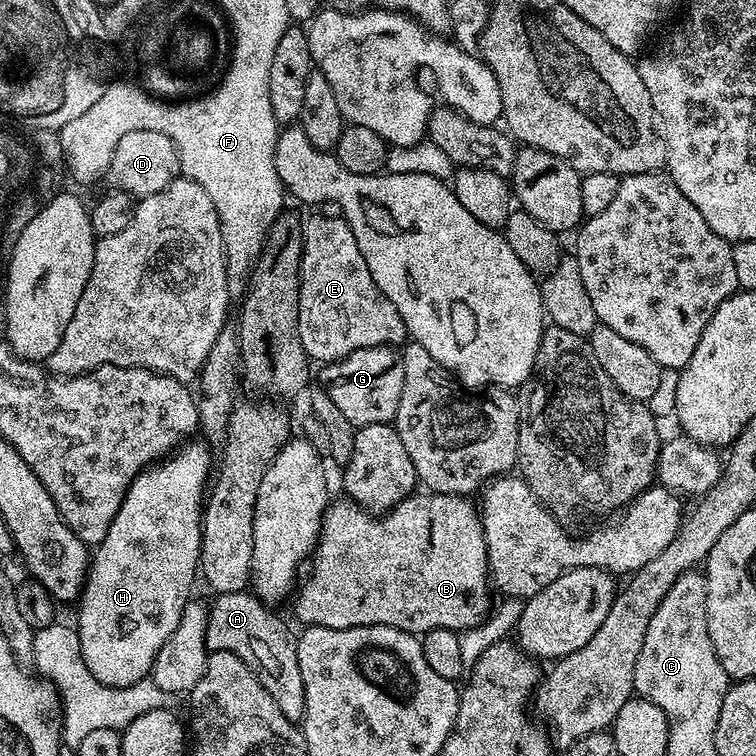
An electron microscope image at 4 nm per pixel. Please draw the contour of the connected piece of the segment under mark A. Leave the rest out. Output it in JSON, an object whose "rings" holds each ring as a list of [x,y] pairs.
{"rings":[[[251,591],[222,592],[215,599],[216,601],[213,604],[211,602],[207,609],[206,648],[213,652],[229,652],[242,658],[242,662],[246,662],[246,666],[250,666],[250,670],[256,675],[258,682],[262,682],[262,686],[266,686],[266,694],[270,694],[270,698],[274,698],[274,702],[278,702],[278,710],[282,710],[282,714],[286,714],[286,718],[293,722],[303,721],[306,710],[306,686],[302,686],[302,670],[298,667],[297,633],[291,632],[287,622],[282,617],[275,616],[272,613],[273,609]]]}

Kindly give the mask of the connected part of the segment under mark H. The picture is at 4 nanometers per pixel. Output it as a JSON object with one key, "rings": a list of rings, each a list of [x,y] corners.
{"rings":[[[187,444],[177,447],[170,458],[161,459],[132,479],[118,514],[102,542],[95,545],[93,552],[96,553],[91,553],[86,568],[82,595],[75,605],[74,629],[86,669],[110,687],[139,685],[143,676],[151,673],[165,637],[173,634],[183,607],[190,599],[188,591],[192,588],[192,575],[197,575],[200,563],[202,488],[208,467],[211,464],[213,467],[214,456],[212,460],[204,444]]]}

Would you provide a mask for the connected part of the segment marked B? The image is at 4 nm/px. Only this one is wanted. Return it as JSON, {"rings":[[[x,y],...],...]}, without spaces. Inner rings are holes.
{"rings":[[[442,492],[431,494],[413,494],[404,500],[399,500],[393,508],[389,508],[379,518],[373,518],[363,509],[357,508],[355,504],[347,499],[340,498],[340,501],[329,503],[327,512],[324,513],[324,523],[320,525],[320,539],[316,541],[315,549],[310,557],[312,563],[312,576],[308,576],[299,585],[295,593],[296,601],[292,608],[296,616],[301,620],[301,625],[330,626],[331,628],[357,628],[358,626],[370,626],[381,624],[391,628],[400,628],[403,632],[423,634],[431,628],[445,628],[454,630],[461,634],[467,633],[467,628],[476,628],[488,616],[488,607],[492,604],[492,596],[488,593],[490,589],[488,566],[488,542],[484,539],[484,521],[480,519],[480,513],[475,503],[471,504],[468,496],[445,496]]]}

